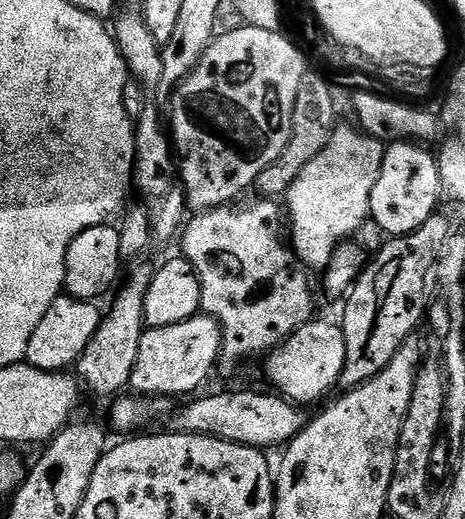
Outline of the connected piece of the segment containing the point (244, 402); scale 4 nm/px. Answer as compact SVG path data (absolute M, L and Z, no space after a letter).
M219 391L216 395L207 395L204 399L200 397L192 398L184 405L180 411L175 411L171 415L170 430L175 433L185 435L211 435L214 439L224 439L230 443L243 443L246 447L257 447L260 449L268 449L267 447L275 447L286 445L292 439L298 437L299 432L305 426L305 418L296 404L280 397L278 394L258 395L255 391L239 391L234 395L231 391Z

